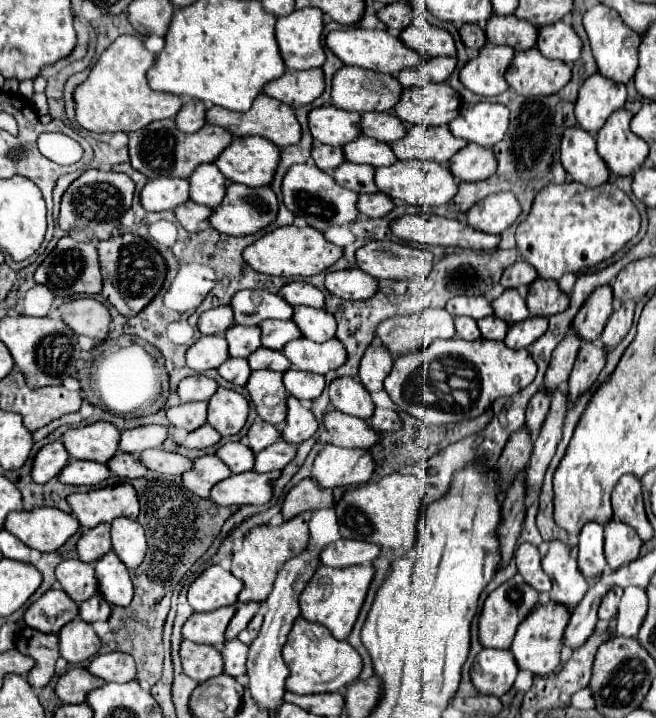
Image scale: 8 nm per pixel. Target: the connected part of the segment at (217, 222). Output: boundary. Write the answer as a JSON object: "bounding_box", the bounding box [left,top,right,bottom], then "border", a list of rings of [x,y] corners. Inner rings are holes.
{"bounding_box":[210,184,278,236],"border":[[[228,184],[228,192],[224,202],[214,210],[210,224],[228,236],[246,236],[246,234],[256,234],[268,224],[272,224],[278,216],[278,200],[276,194],[268,188],[248,188],[244,184]]]}

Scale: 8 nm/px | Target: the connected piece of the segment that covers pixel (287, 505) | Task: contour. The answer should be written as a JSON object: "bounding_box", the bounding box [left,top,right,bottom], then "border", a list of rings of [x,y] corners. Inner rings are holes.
{"bounding_box":[282,478,334,520],"border":[[[306,478],[286,494],[282,516],[284,520],[290,520],[302,512],[312,512],[320,508],[334,508],[334,496],[330,490],[322,490],[316,486],[314,480]]]}

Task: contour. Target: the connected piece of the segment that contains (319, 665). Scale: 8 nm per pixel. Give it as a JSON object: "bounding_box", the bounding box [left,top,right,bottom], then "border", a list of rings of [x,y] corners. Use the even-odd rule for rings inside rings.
{"bounding_box":[282,616,362,694],"border":[[[302,616],[296,618],[294,628],[288,634],[288,642],[282,648],[282,658],[290,670],[286,690],[294,694],[338,692],[348,684],[356,682],[362,672],[362,658],[346,640],[336,640],[328,632],[328,628],[324,628],[322,624],[308,622]]]}

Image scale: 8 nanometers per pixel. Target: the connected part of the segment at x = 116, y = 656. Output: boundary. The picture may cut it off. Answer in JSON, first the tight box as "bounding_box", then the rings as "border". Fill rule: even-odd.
{"bounding_box":[88,652,136,682],"border":[[[124,652],[100,654],[90,662],[88,670],[104,682],[130,682],[136,678],[136,664]]]}

